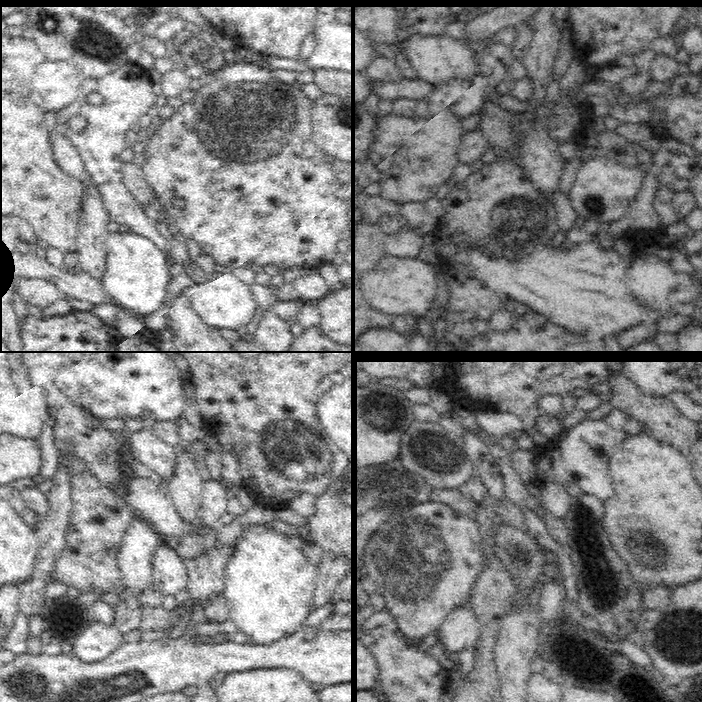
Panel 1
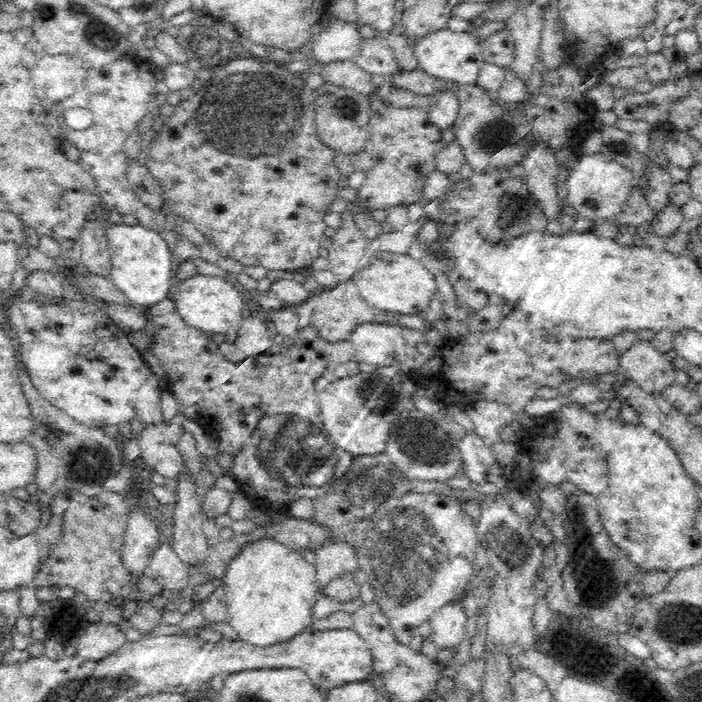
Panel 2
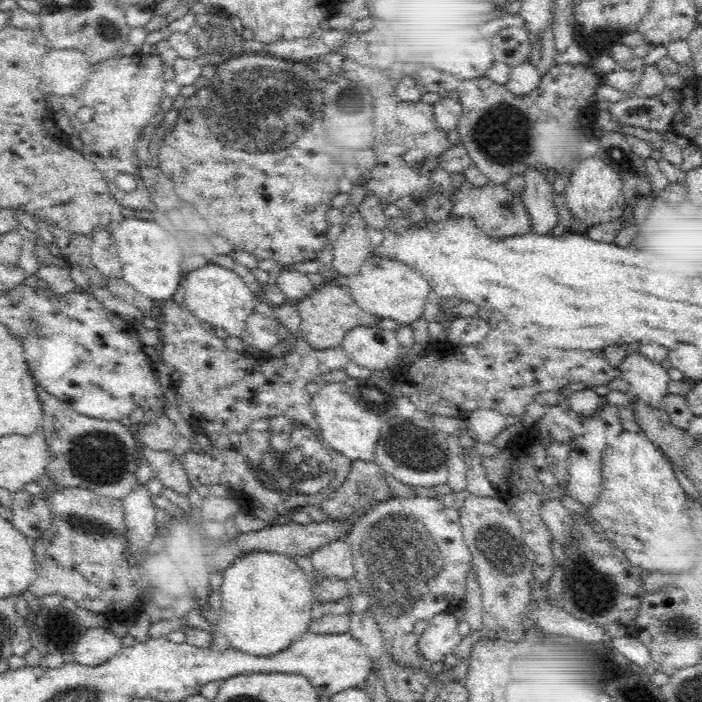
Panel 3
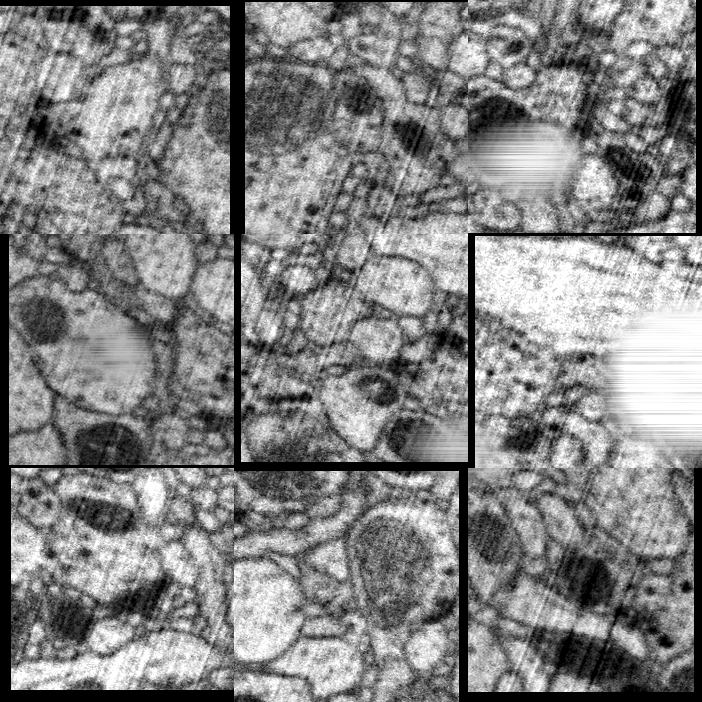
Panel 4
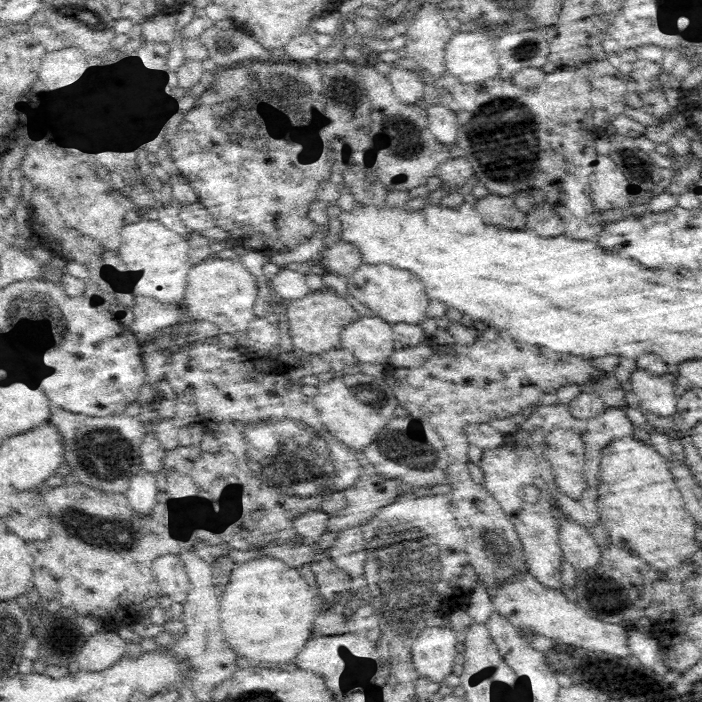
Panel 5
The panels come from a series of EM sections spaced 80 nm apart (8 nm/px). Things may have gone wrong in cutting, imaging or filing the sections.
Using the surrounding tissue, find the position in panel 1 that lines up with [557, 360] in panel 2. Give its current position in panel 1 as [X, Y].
[565, 369]

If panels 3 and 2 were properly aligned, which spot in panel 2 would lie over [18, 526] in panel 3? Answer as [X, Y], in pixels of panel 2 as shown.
[11, 531]

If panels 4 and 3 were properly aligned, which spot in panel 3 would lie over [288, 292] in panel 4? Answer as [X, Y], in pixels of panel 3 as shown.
[281, 298]

